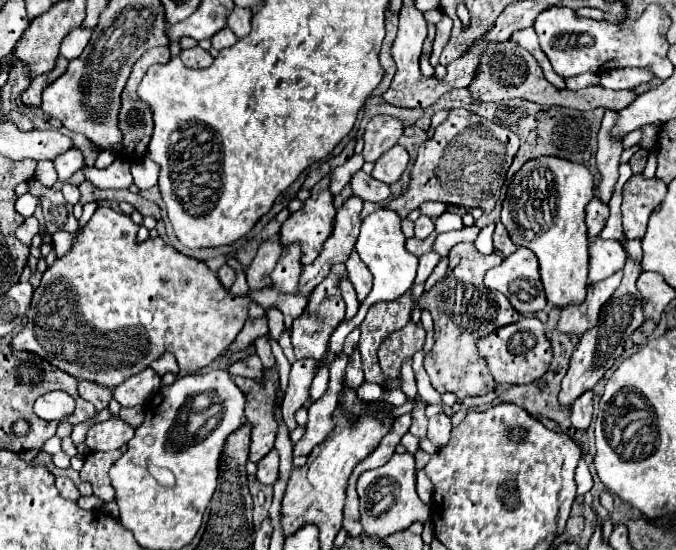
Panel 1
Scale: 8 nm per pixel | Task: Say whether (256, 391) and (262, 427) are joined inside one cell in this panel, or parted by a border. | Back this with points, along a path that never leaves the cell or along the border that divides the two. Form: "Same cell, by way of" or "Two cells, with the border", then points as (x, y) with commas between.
Same cell, by way of (262, 409)

